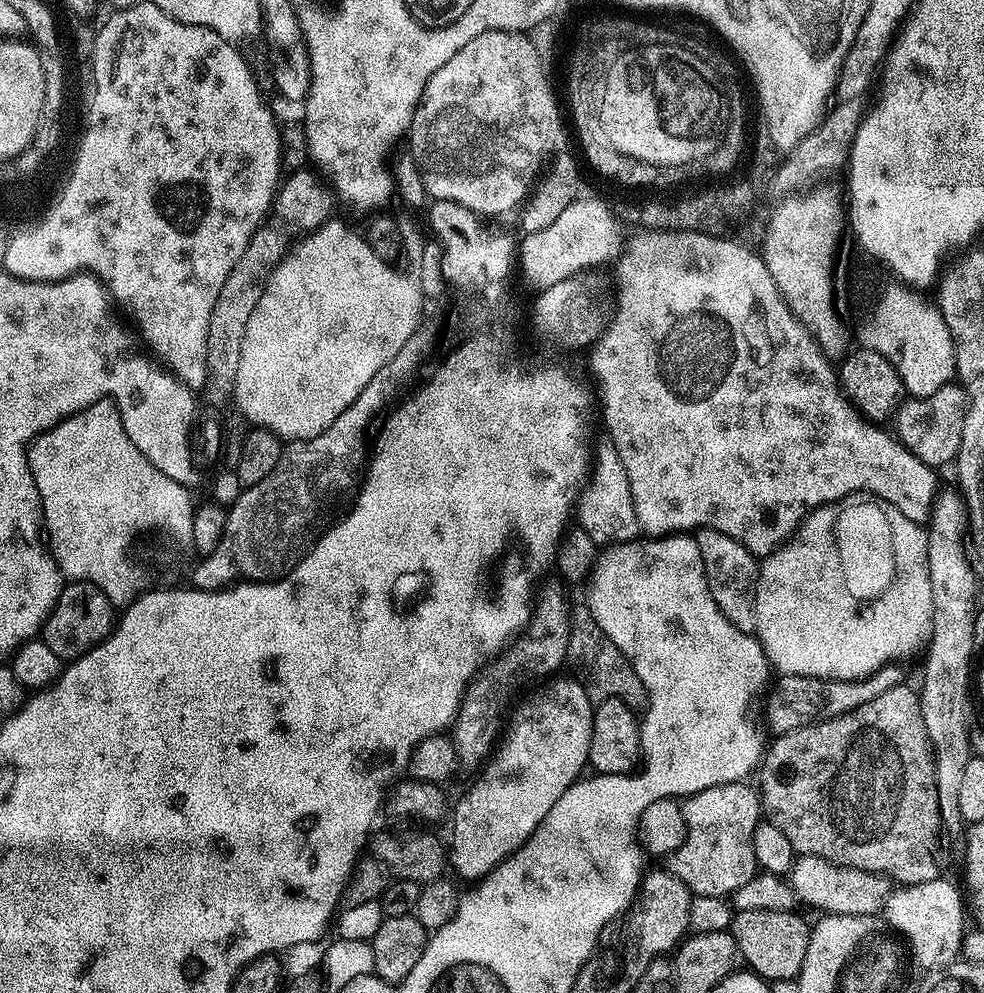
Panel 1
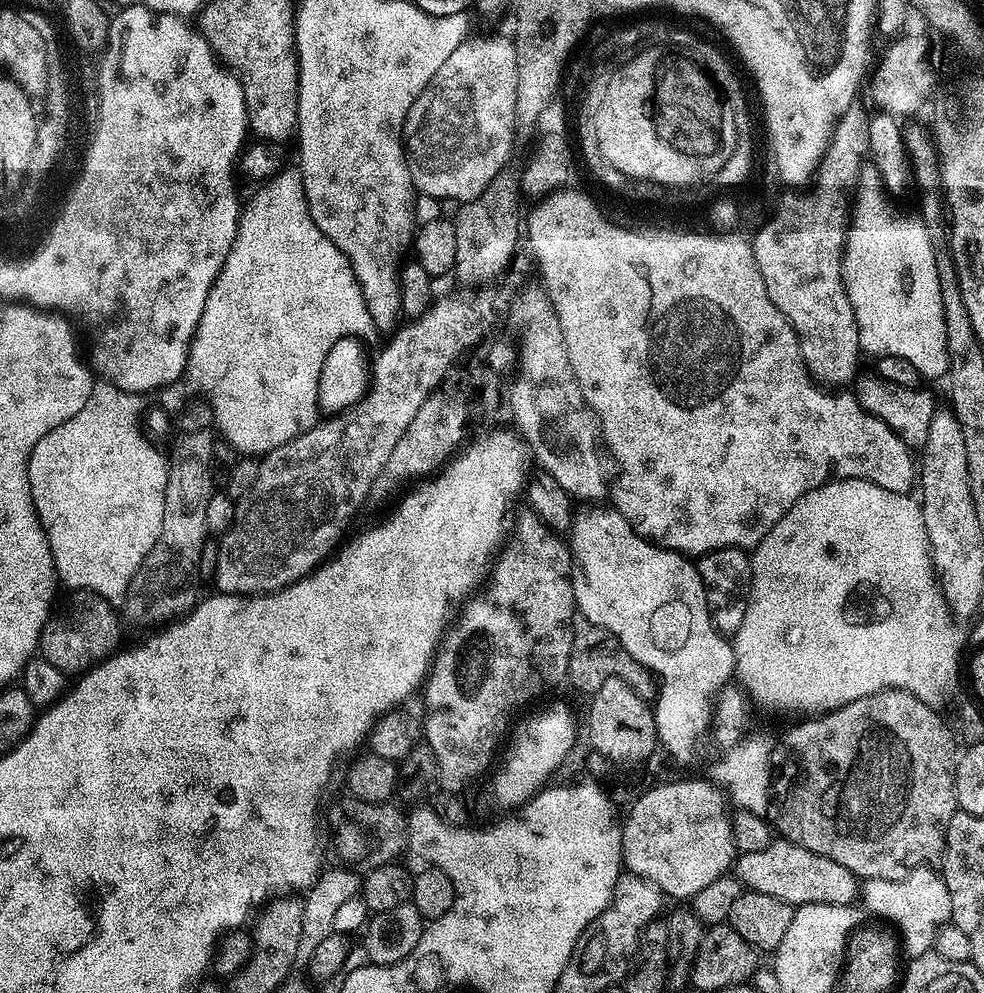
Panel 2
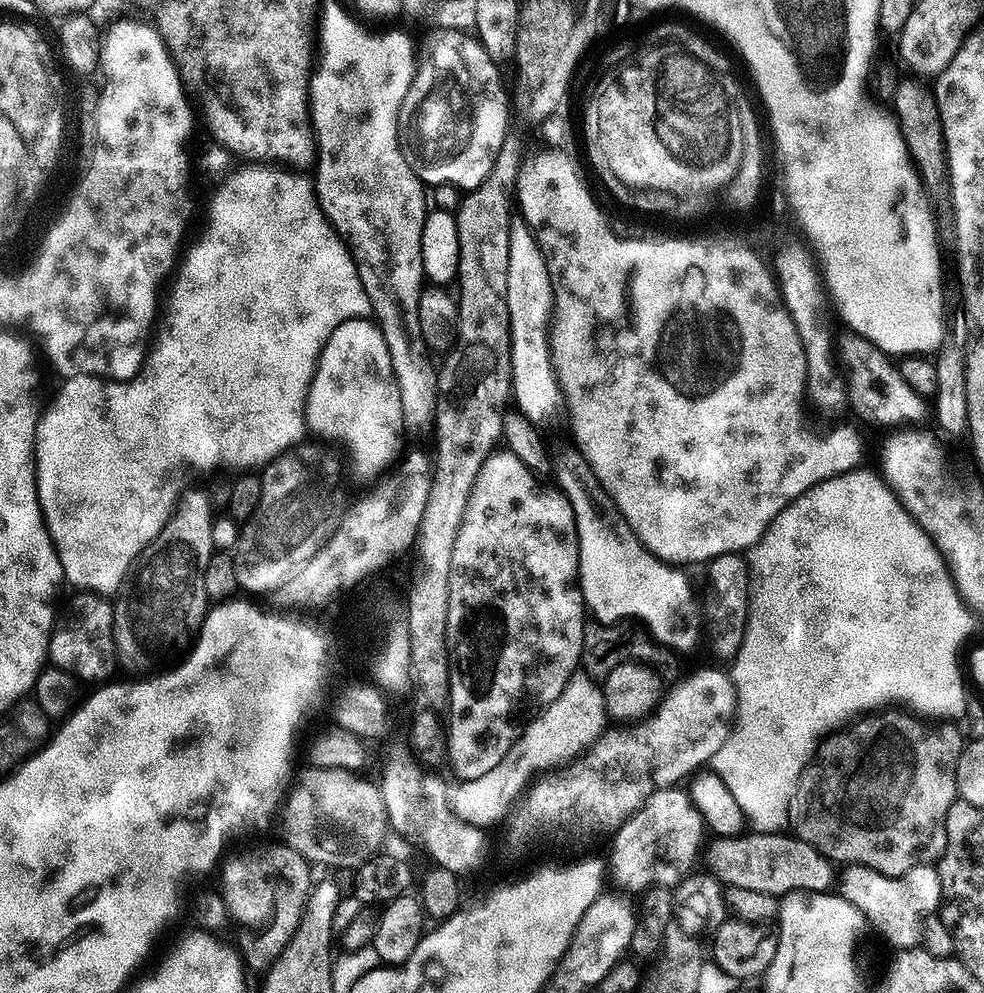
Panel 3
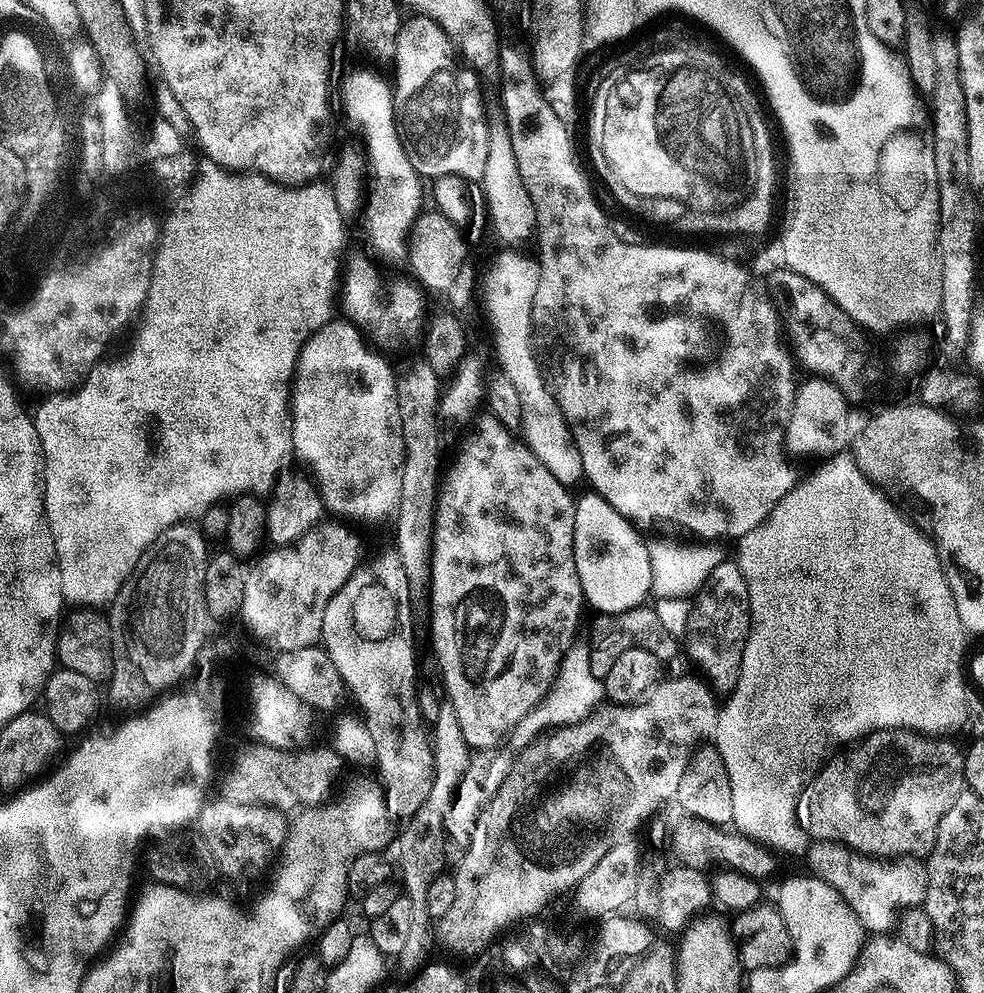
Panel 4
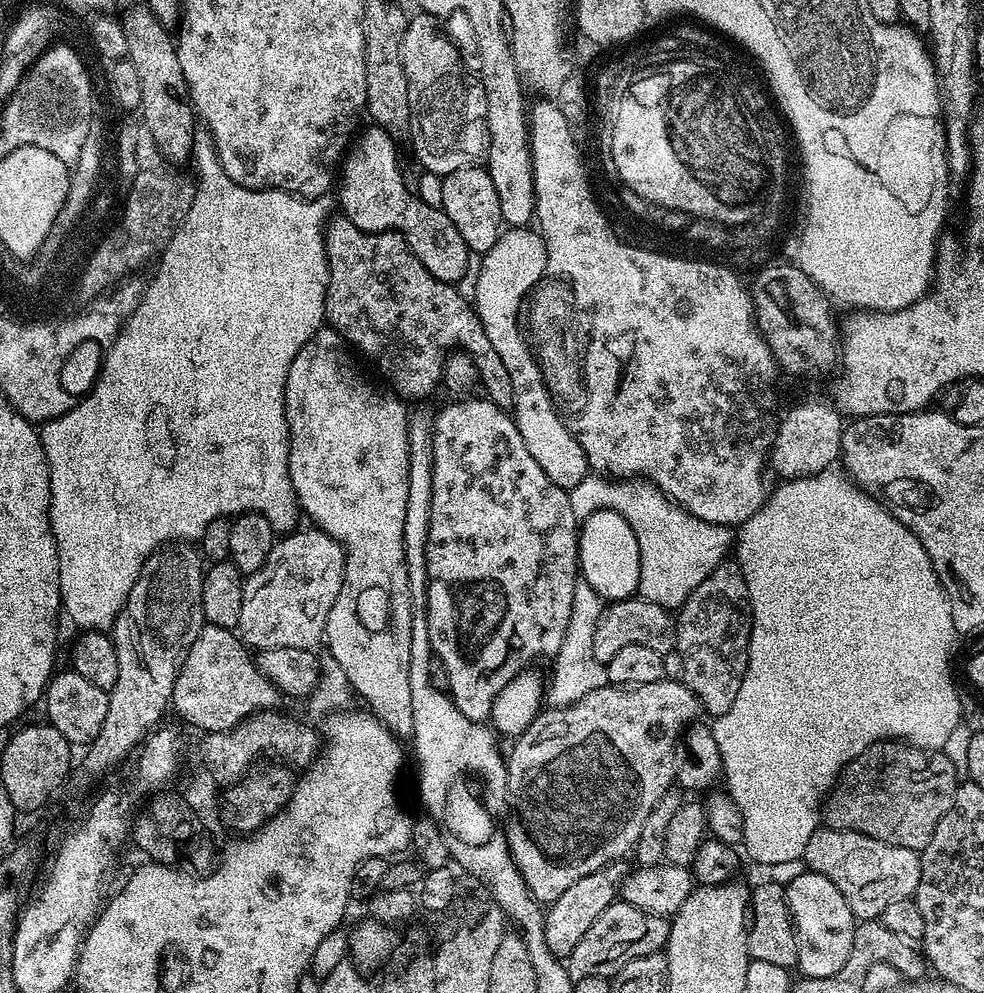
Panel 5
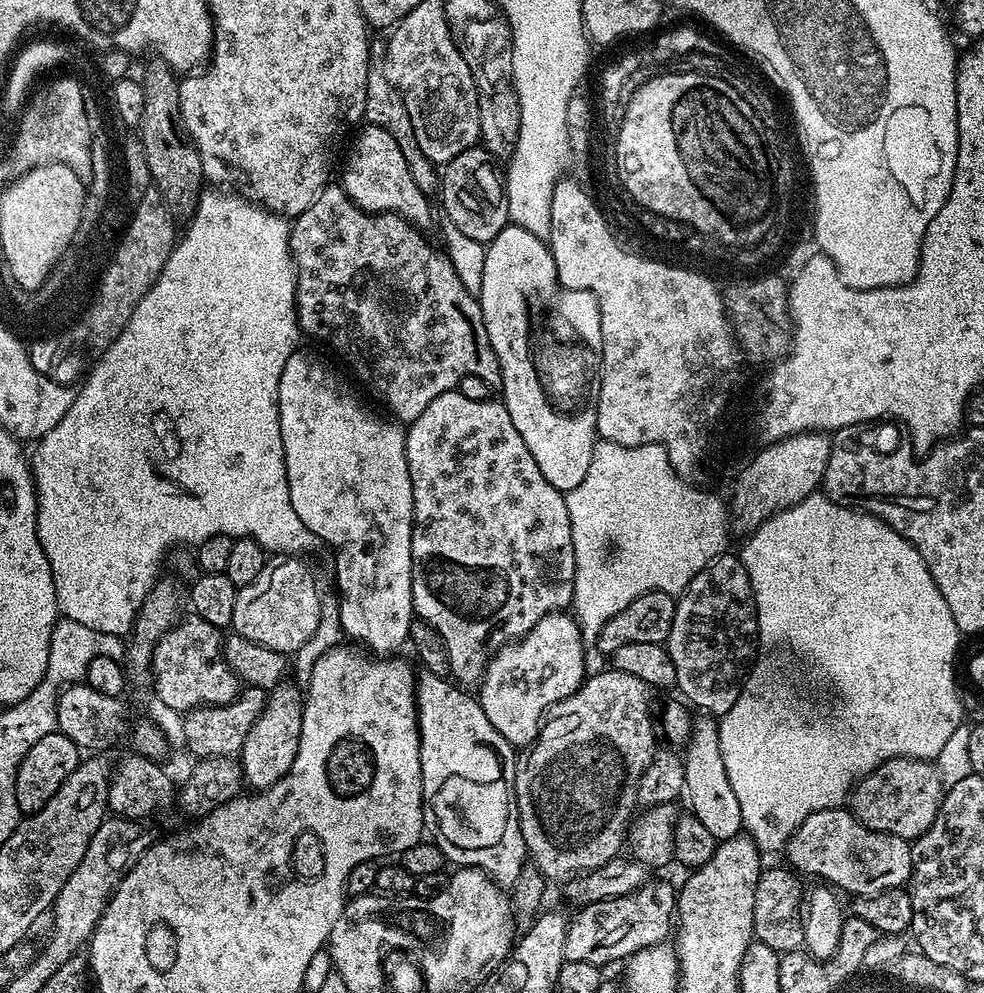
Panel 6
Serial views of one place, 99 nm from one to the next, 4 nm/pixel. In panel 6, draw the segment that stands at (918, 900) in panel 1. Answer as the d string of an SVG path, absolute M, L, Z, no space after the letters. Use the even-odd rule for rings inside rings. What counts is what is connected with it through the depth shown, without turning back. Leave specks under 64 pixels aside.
M847 807L818 810L794 830L786 849L787 863L797 873L817 876L817 881L841 888L852 898L882 894L891 888L904 888L912 875L911 843L897 836L870 830L858 822Z

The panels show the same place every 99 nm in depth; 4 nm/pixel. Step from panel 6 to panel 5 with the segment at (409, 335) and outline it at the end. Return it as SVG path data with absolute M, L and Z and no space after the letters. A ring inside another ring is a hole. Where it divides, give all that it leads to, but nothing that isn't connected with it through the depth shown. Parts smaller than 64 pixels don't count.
M343 214L329 219L324 234L324 249L328 259L328 297L324 303L324 319L357 353L376 363L376 368L388 379L387 387L405 402L420 402L441 383L444 360L449 352L463 350L475 362L480 384L485 388L487 399L499 408L515 409L514 382L498 358L498 350L490 346L486 330L478 318L475 307L462 298L459 287L434 278L422 262L410 250L404 237L397 231L368 233L354 226Z

